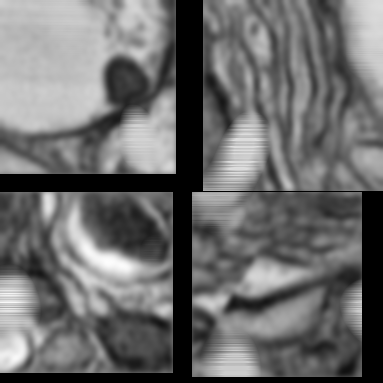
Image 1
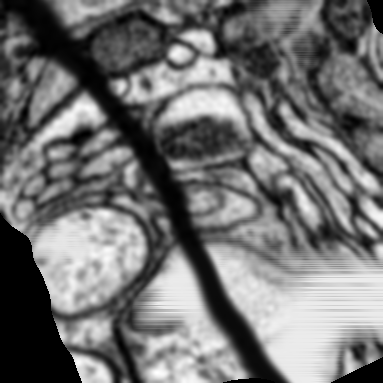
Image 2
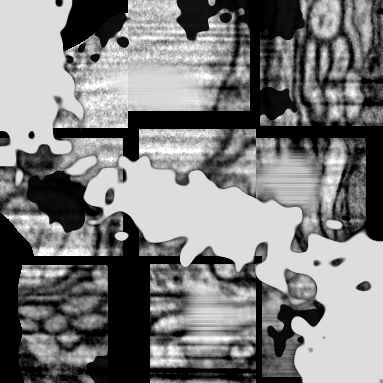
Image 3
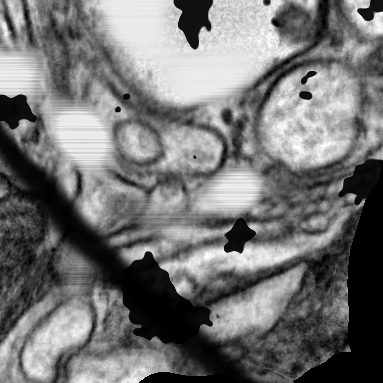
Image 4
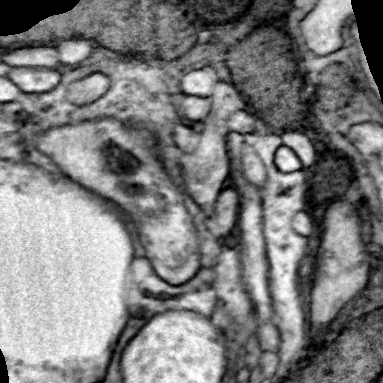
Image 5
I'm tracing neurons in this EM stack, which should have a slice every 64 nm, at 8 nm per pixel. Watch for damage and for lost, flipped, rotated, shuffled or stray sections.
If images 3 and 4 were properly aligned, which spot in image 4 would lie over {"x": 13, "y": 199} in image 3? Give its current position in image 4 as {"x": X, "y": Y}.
{"x": 340, "y": 63}

